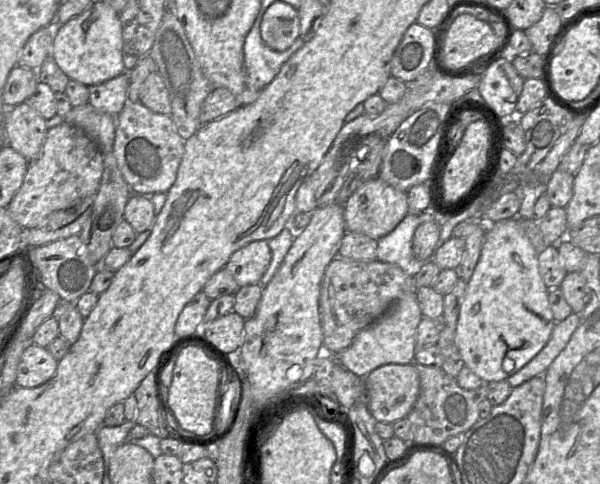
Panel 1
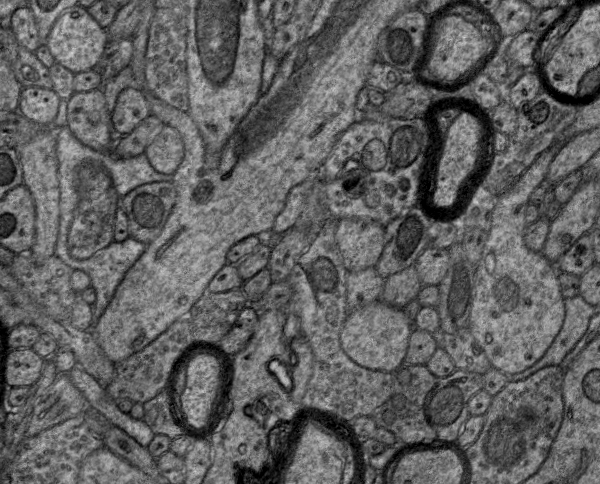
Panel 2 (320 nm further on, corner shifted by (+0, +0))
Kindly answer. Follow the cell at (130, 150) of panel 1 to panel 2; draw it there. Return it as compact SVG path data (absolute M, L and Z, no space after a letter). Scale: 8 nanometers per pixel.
M136 86L124 89L118 95L111 113L114 135L121 137L128 135L150 114L149 104L142 90Z

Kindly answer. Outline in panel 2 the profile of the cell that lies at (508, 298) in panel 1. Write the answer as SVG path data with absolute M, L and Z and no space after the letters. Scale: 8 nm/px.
M554 142L511 189L498 197L482 258L476 266L468 328L491 366L509 376L523 372L545 355L565 319L559 271L542 252L530 250L524 241L529 197L539 185L545 184L549 165L564 144Z

